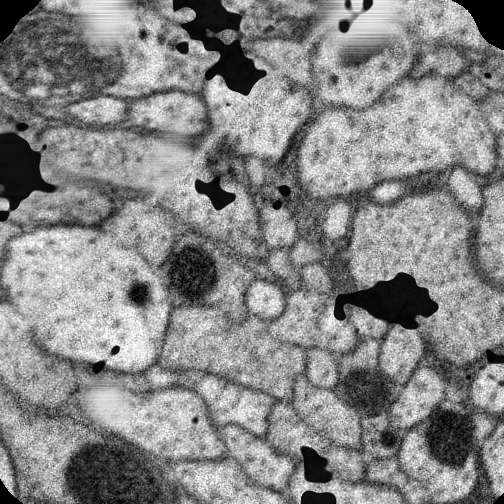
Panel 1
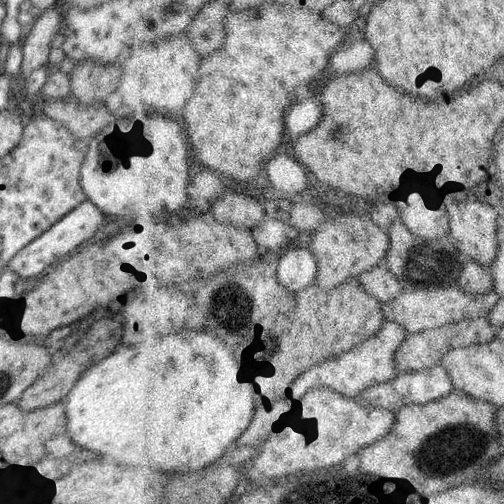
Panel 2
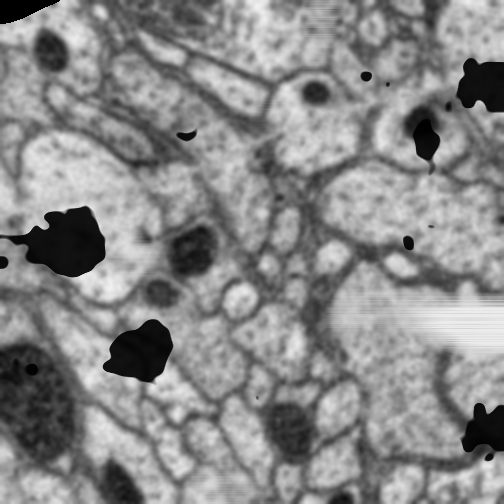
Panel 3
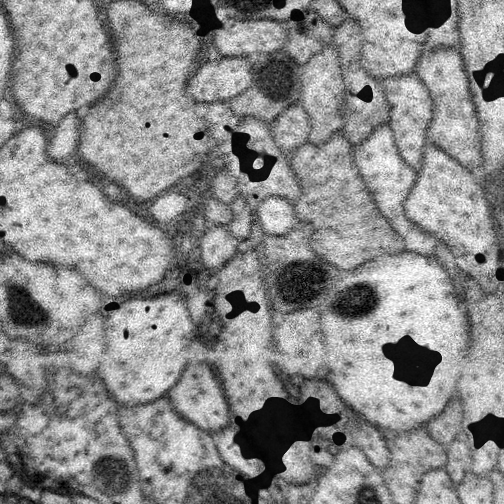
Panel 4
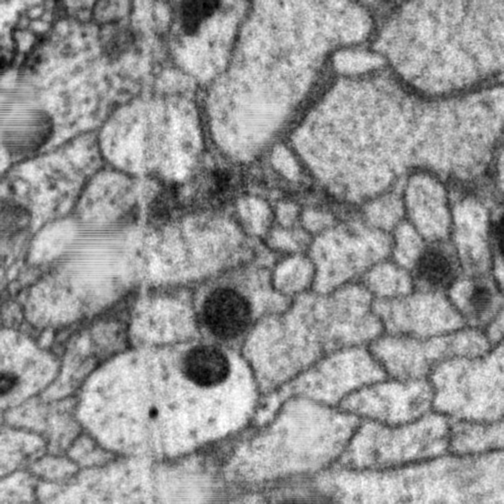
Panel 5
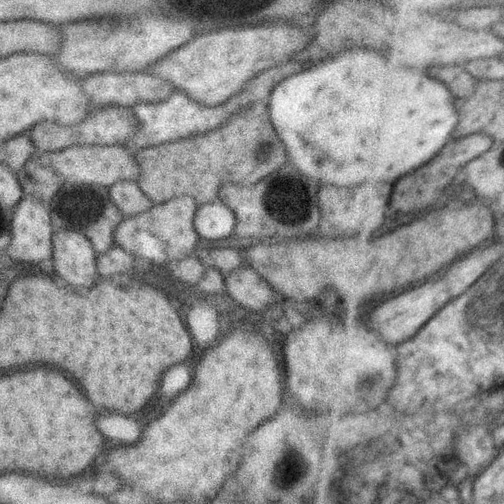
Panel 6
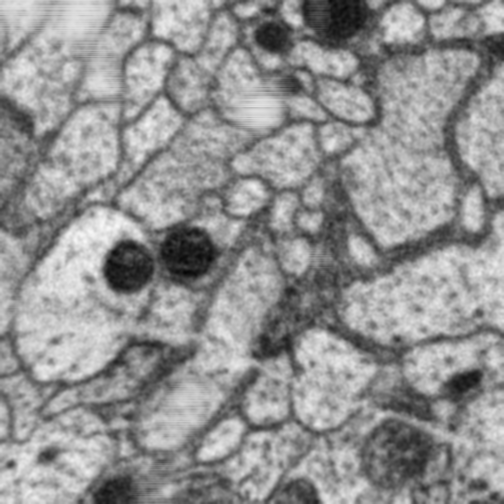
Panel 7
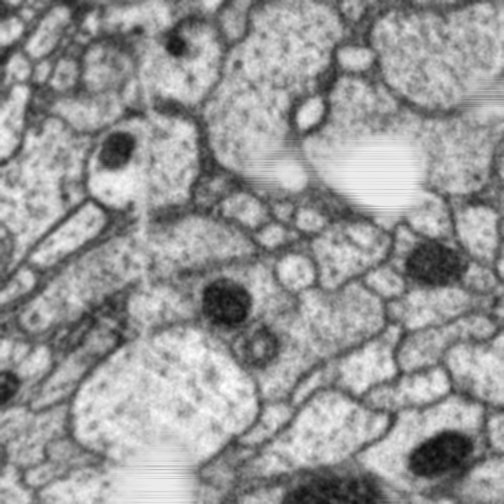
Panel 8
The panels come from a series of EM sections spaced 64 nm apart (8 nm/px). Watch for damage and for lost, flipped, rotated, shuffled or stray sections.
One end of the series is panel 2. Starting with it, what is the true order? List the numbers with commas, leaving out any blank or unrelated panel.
2, 8, 3, 6, 1, 4, 5, 7

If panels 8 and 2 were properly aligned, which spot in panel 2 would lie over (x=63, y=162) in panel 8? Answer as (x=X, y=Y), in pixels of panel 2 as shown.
(x=68, y=160)

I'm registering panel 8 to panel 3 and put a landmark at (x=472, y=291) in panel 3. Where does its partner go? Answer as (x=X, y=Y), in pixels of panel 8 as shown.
(x=352, y=53)

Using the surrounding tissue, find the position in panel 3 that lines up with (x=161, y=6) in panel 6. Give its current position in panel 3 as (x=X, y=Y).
(x=77, y=441)

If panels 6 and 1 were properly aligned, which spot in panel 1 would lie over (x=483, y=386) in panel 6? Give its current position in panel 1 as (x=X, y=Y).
(x=142, y=8)

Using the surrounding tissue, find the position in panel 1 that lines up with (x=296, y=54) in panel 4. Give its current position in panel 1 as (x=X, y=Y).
(x=371, y=419)

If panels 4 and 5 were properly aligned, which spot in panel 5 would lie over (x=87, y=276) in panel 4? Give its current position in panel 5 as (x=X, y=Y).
(x=221, y=78)

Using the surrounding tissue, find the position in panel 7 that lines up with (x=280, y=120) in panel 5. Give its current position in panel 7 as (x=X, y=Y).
(x=395, y=267)

